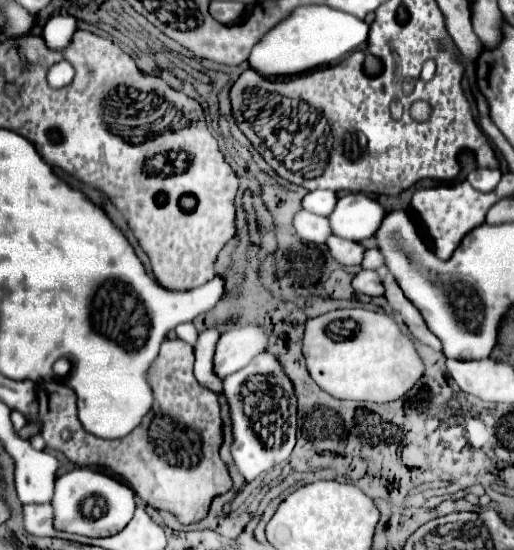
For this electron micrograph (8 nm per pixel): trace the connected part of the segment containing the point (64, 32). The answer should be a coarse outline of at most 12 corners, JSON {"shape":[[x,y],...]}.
{"shape":[[52,16],[42,38],[50,48],[66,48],[76,20]]}

